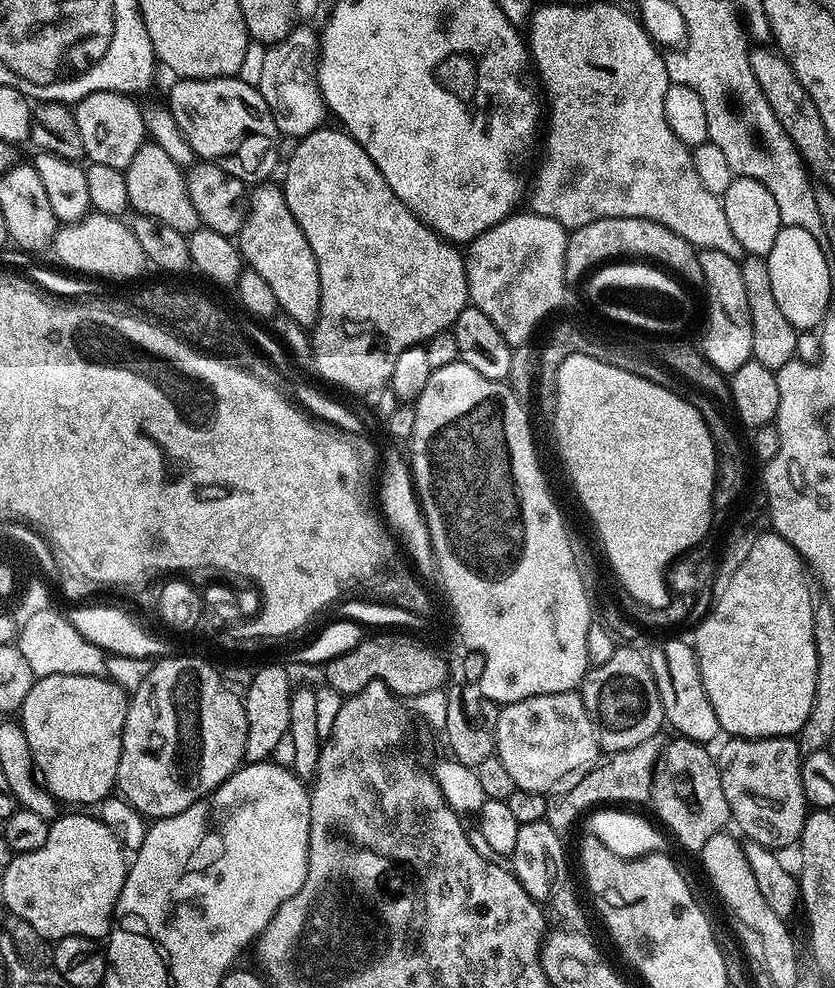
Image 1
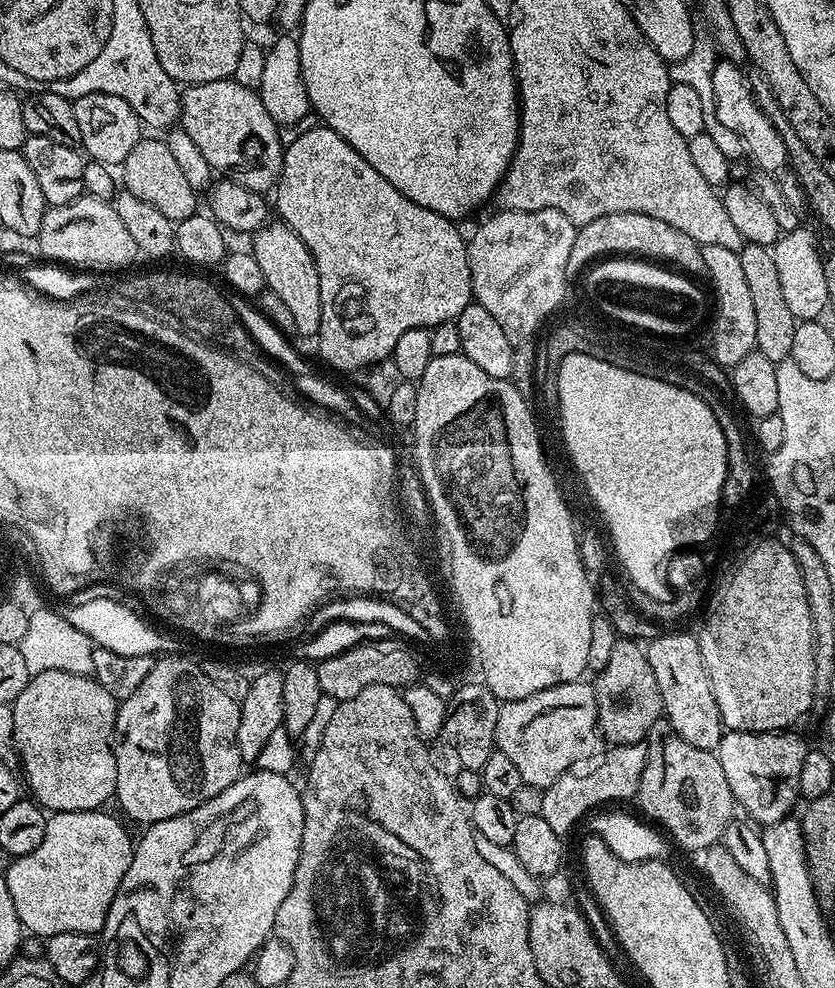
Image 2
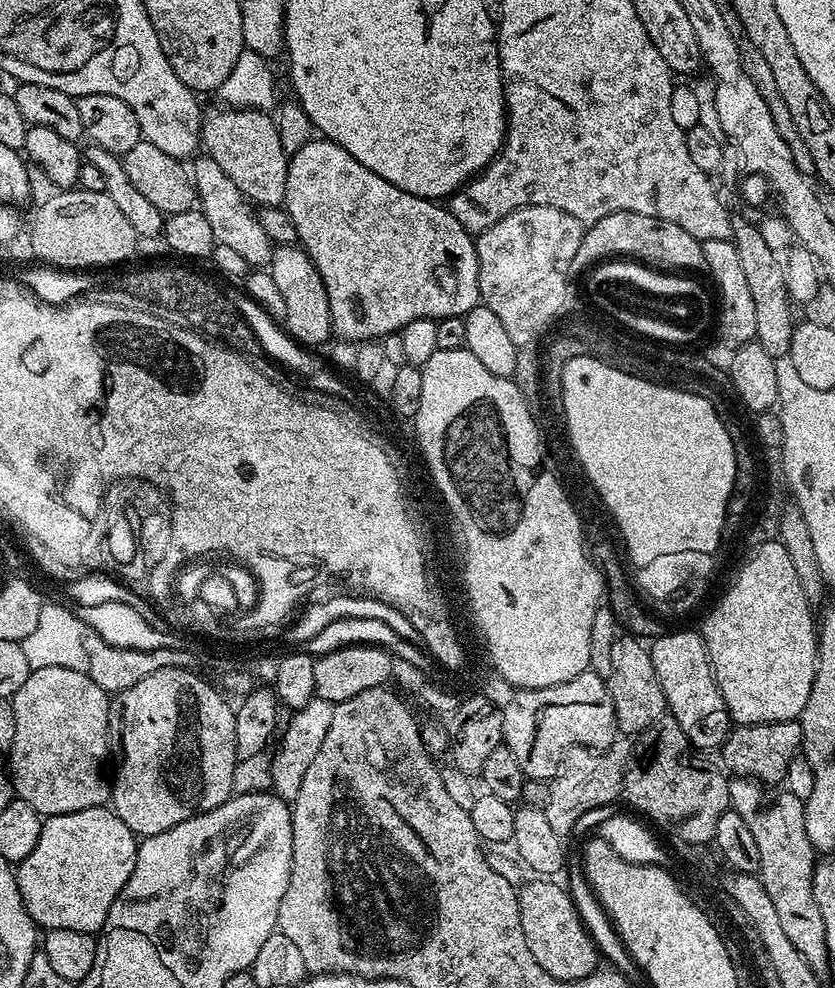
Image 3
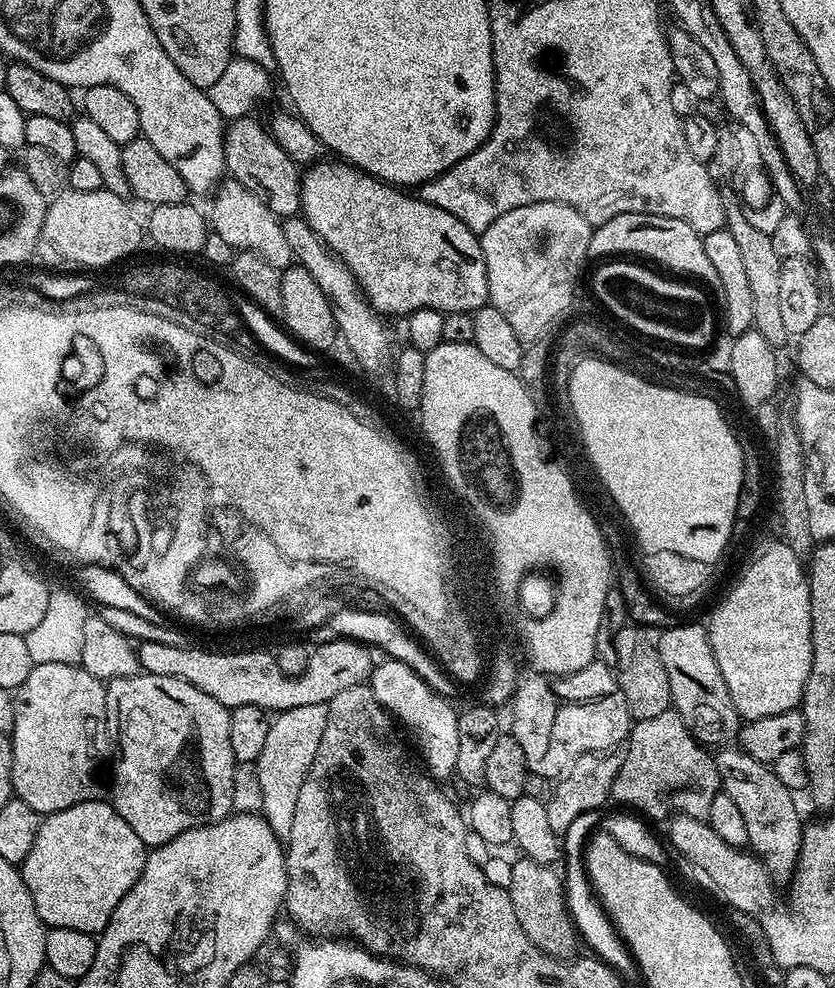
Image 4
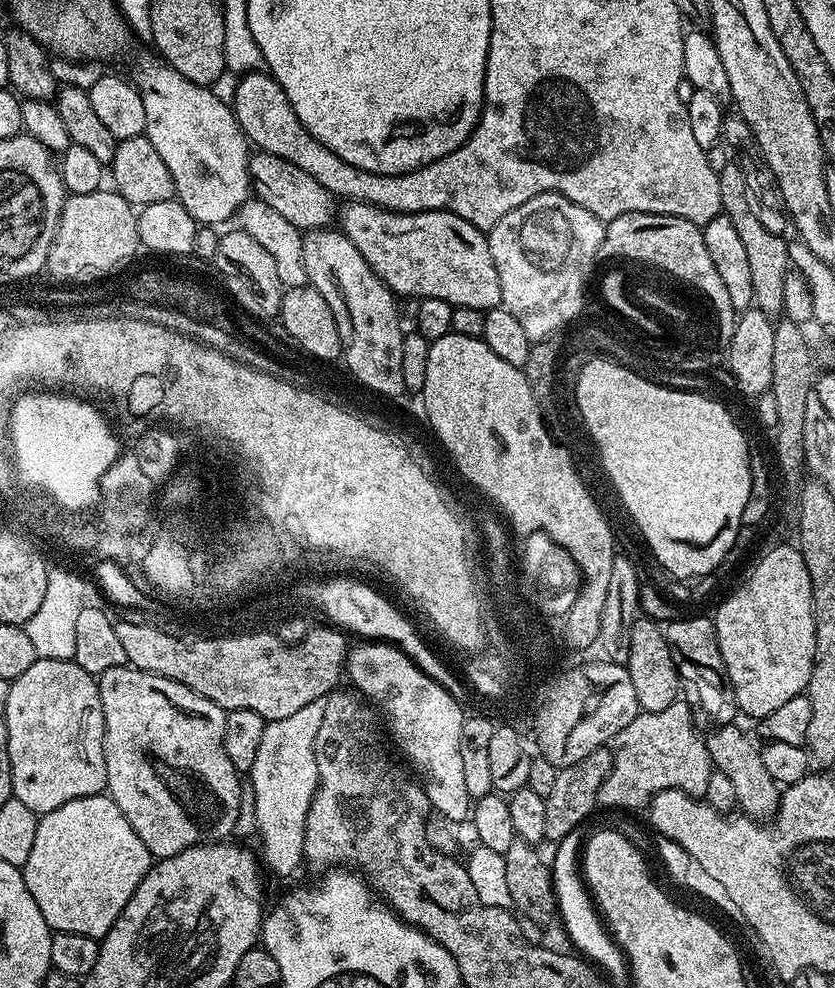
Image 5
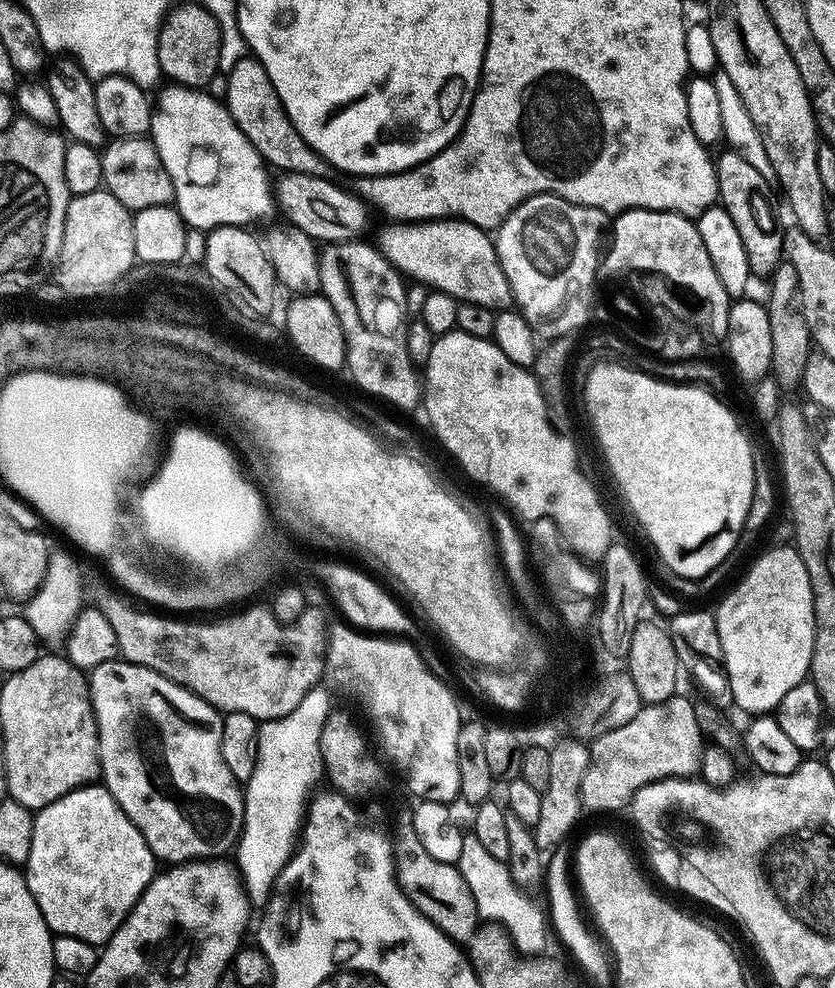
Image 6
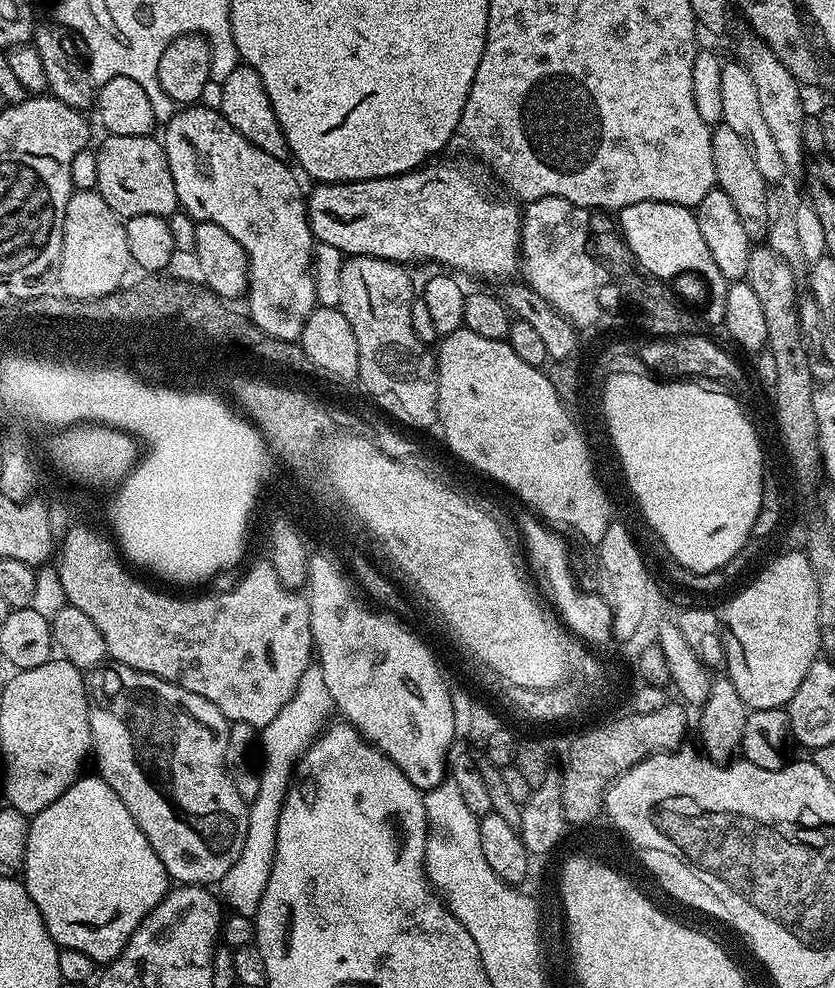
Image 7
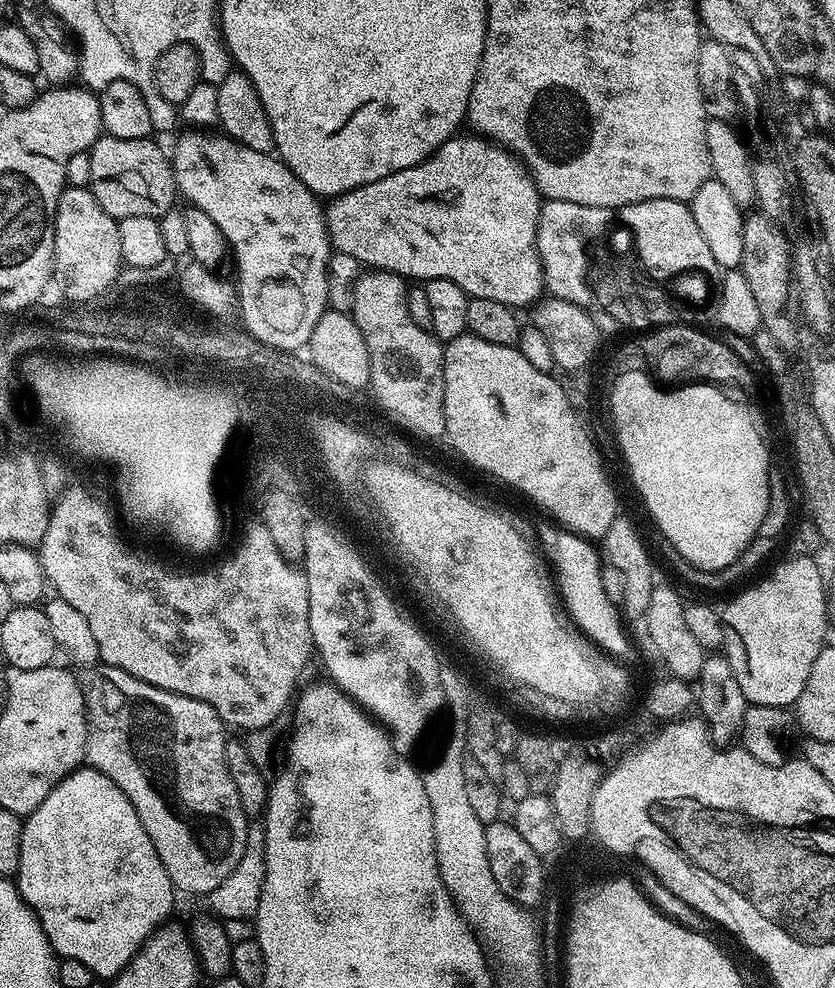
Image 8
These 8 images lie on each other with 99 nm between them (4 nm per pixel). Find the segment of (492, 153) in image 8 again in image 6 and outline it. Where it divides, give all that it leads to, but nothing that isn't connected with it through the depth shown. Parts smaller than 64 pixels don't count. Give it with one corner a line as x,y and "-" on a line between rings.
302,172
281,175
276,188
277,199
284,206
293,229
305,232
316,242
339,242
363,237
368,224
365,201
355,191
339,188
332,178
305,176

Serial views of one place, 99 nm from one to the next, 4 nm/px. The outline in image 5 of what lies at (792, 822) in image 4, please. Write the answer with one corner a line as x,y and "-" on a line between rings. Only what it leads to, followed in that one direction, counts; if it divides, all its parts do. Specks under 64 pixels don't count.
737,723
717,725
712,732
705,735
704,745
707,748
707,753
710,754
713,767
717,771
724,773
726,778
730,778
733,783
736,805
739,811
755,820
771,819
777,810
780,797
780,788
776,780
770,778
770,774
766,771
766,766
763,765
761,752
758,744
754,744
749,736
738,727

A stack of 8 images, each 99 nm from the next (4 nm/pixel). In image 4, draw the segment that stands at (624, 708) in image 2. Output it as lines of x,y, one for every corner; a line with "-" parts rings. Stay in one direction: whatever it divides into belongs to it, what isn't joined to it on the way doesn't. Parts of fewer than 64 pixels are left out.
631,622
625,623
616,635
616,663
615,671
618,673
620,689
626,698
629,717
633,721
655,718
657,714
669,711
672,708
672,695
670,694
670,678
666,678
666,666
662,666
662,658
656,649
656,641
649,629
639,627

